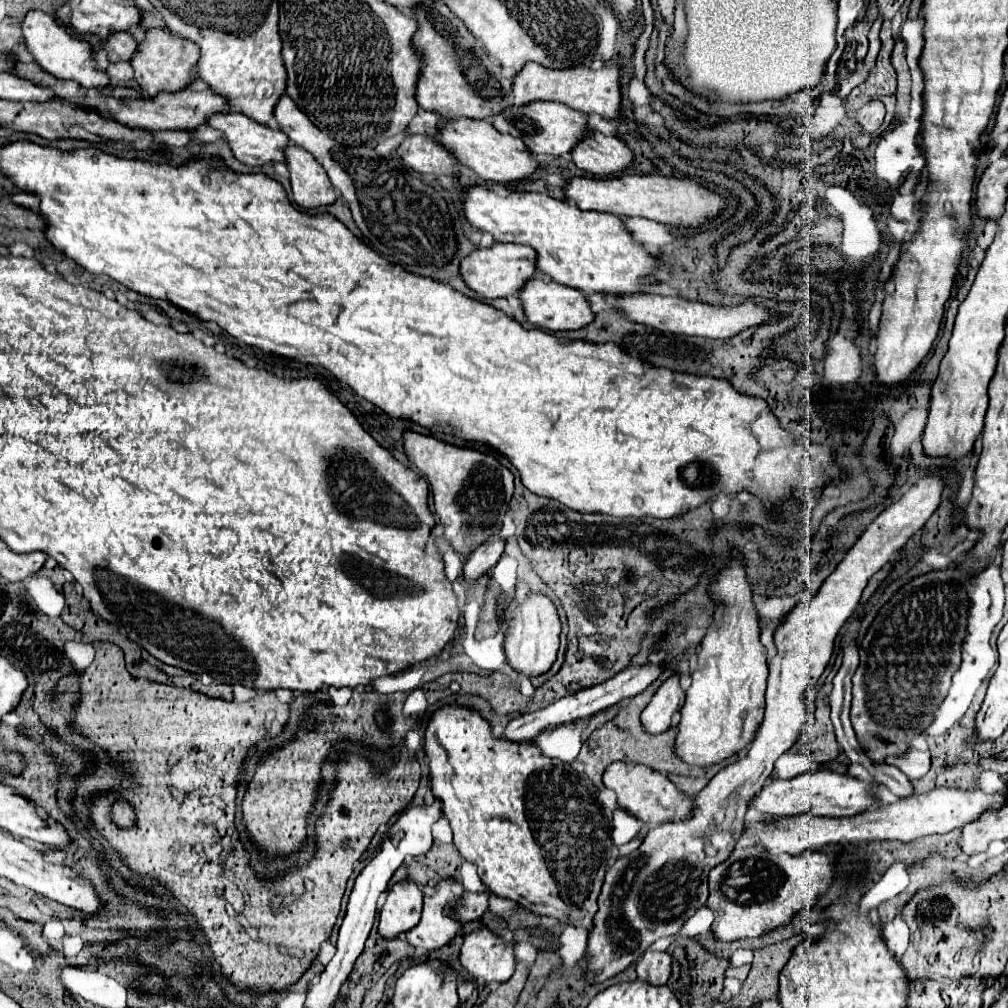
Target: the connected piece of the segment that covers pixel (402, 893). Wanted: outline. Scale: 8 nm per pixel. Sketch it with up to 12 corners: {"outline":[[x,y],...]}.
{"outline":[[389,888],[379,934],[393,940],[419,924],[423,892]]}

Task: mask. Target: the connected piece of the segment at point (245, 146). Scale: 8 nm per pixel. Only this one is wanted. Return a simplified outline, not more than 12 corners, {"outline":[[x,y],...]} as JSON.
{"outline":[[219,112],[219,130],[235,158],[249,166],[283,162],[289,138],[241,112]]}

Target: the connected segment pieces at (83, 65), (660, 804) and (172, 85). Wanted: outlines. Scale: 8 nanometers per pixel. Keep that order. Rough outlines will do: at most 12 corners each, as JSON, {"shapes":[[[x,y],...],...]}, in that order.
{"shapes":[[[29,10],[21,22],[35,62],[83,88],[109,86],[91,46],[53,16]],[[611,762],[603,784],[655,826],[689,816],[691,800],[661,772]],[[149,28],[131,58],[149,96],[193,78],[199,46]]]}

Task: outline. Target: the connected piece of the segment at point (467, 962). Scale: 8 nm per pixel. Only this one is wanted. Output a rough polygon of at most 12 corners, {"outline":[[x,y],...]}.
{"outline":[[471,932],[459,964],[479,984],[507,982],[513,942]]}

